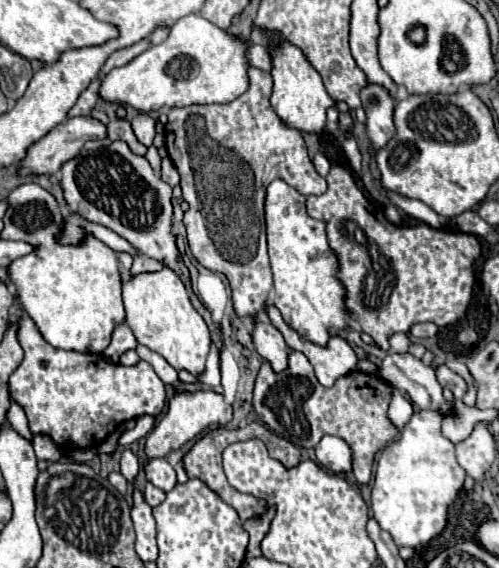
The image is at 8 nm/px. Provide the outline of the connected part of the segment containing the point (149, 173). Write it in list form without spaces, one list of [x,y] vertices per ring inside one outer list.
[[[114,141],[108,147],[96,151],[82,151],[78,157],[64,163],[60,185],[64,189],[64,199],[70,211],[82,215],[92,223],[100,223],[112,229],[114,233],[130,241],[142,255],[152,257],[164,263],[164,267],[176,271],[190,293],[194,309],[204,317],[212,341],[222,339],[222,333],[216,331],[218,327],[214,325],[210,311],[192,293],[190,273],[172,235],[172,187],[154,175],[150,163],[144,157],[134,155],[124,141]]]

